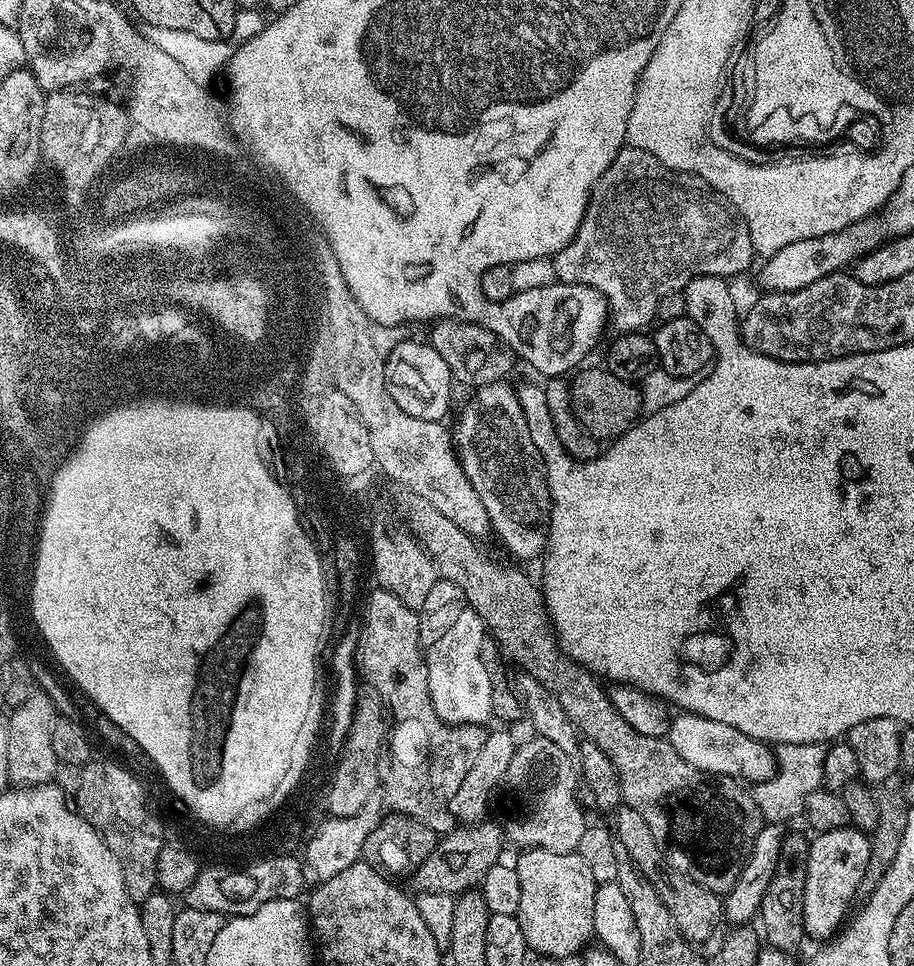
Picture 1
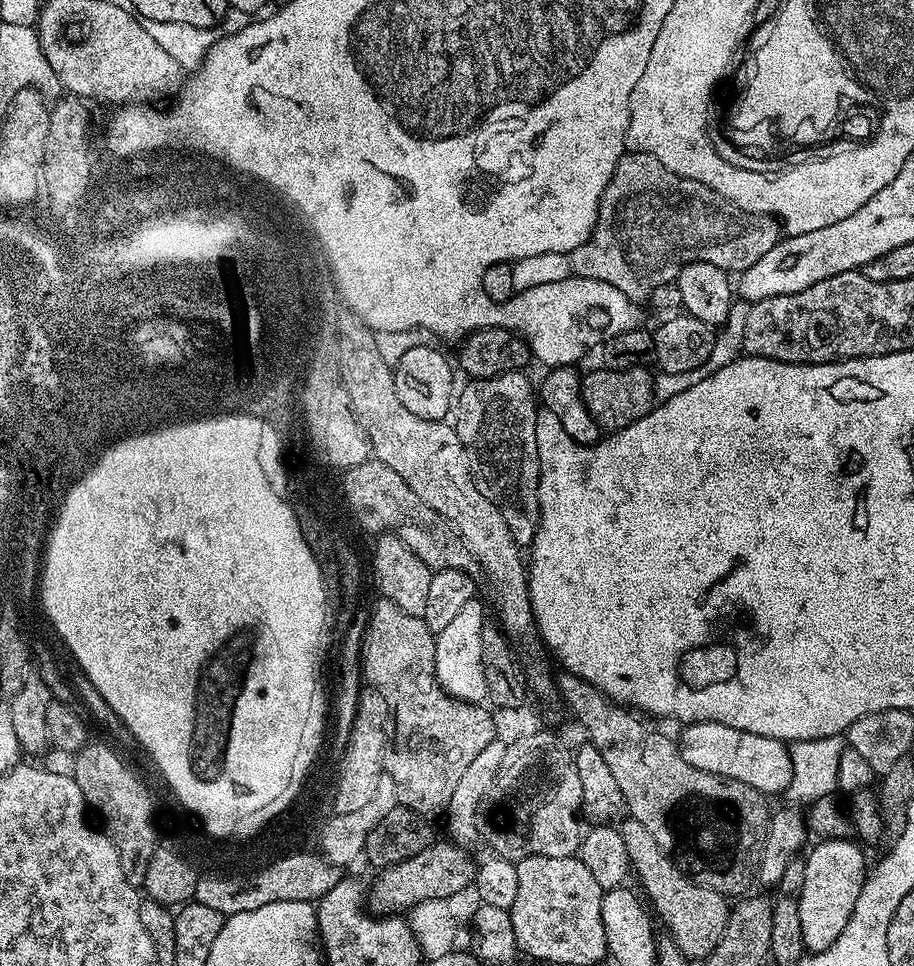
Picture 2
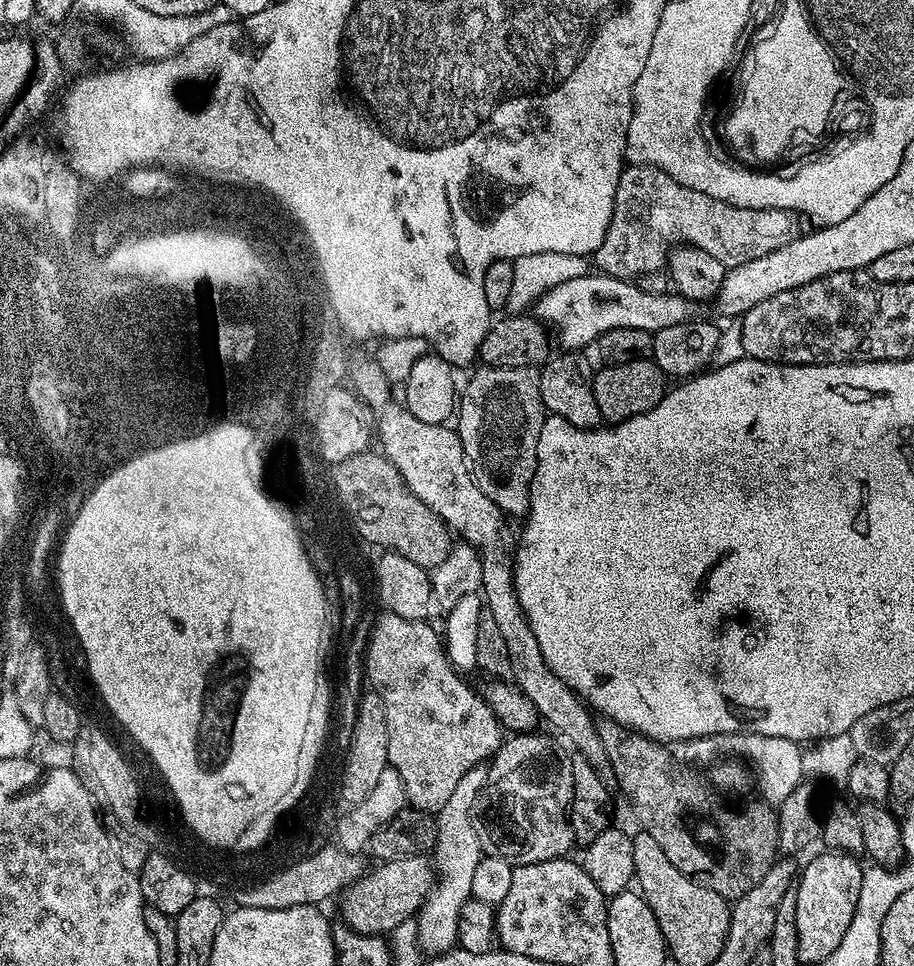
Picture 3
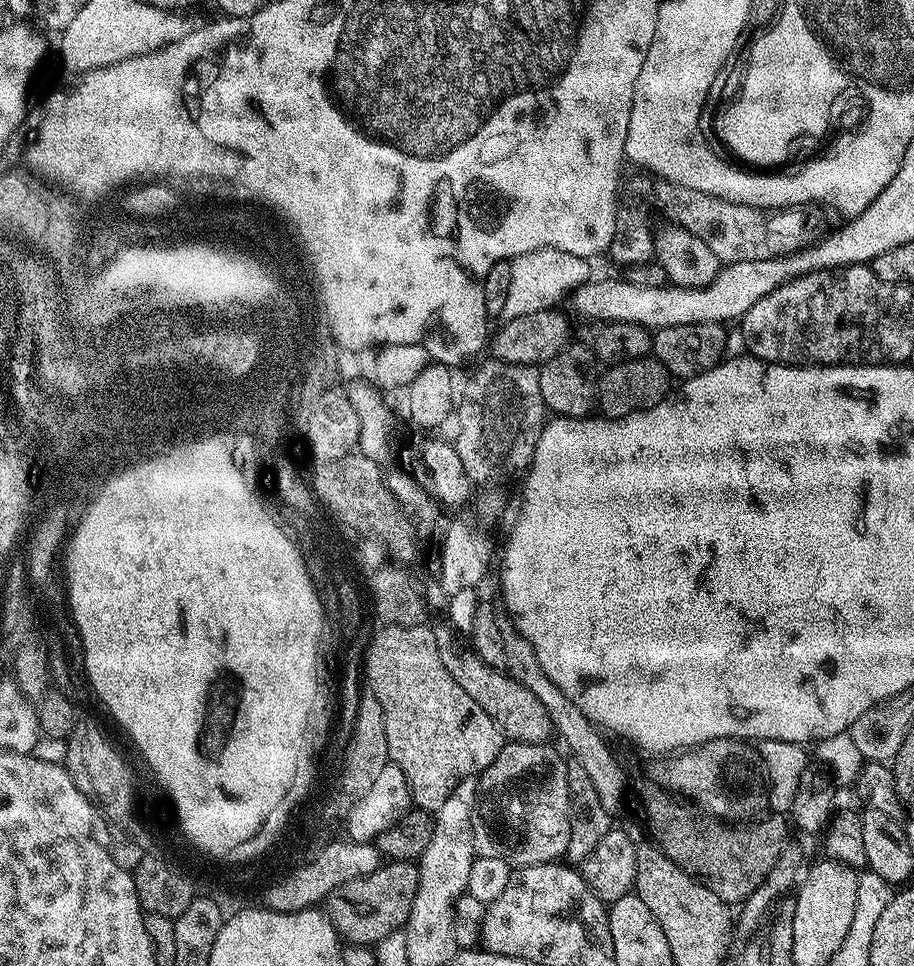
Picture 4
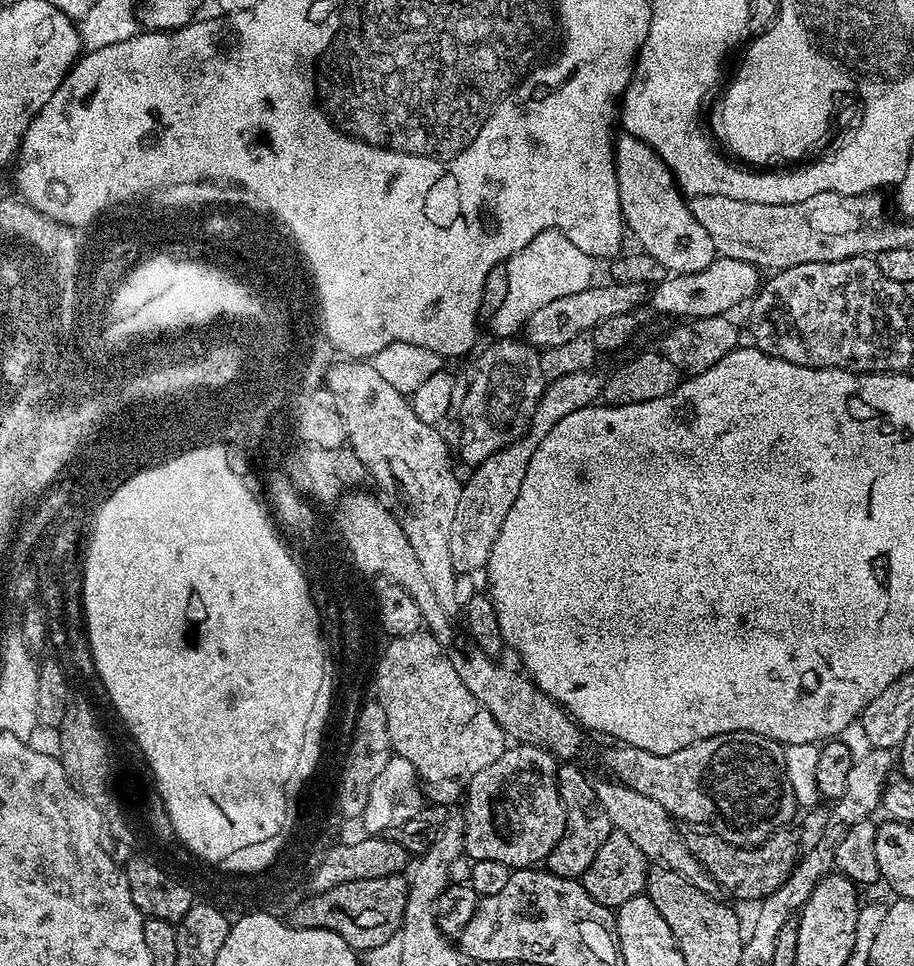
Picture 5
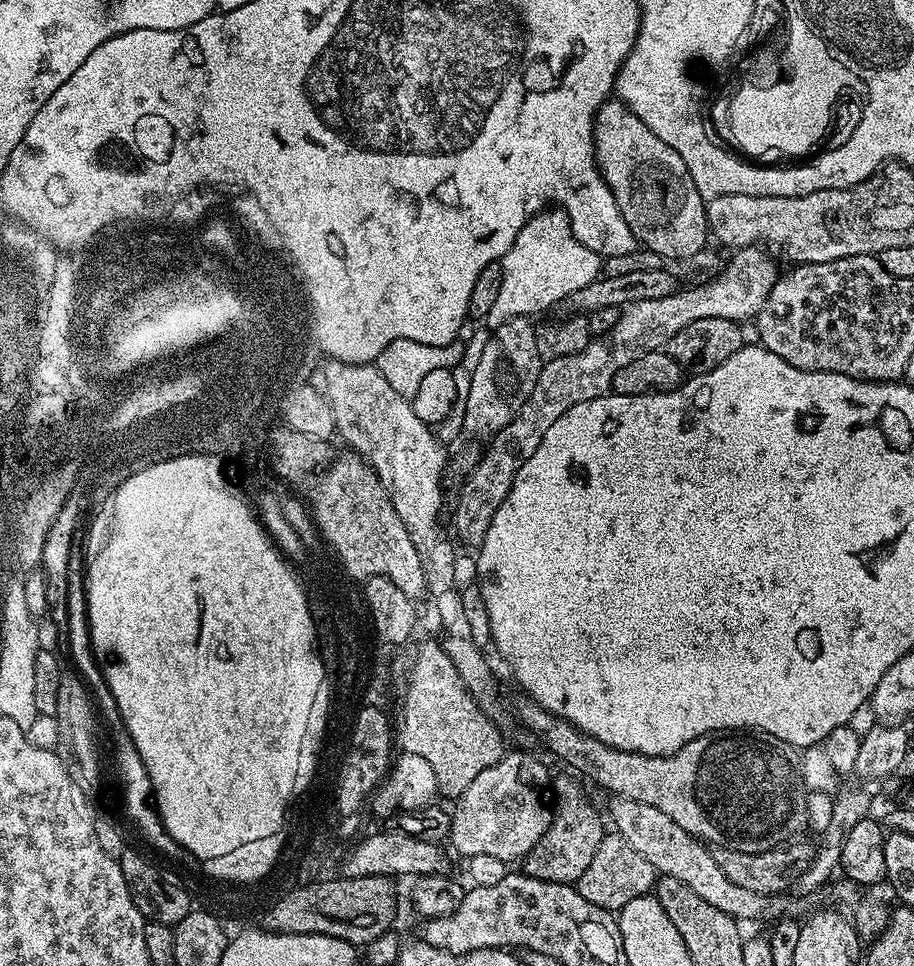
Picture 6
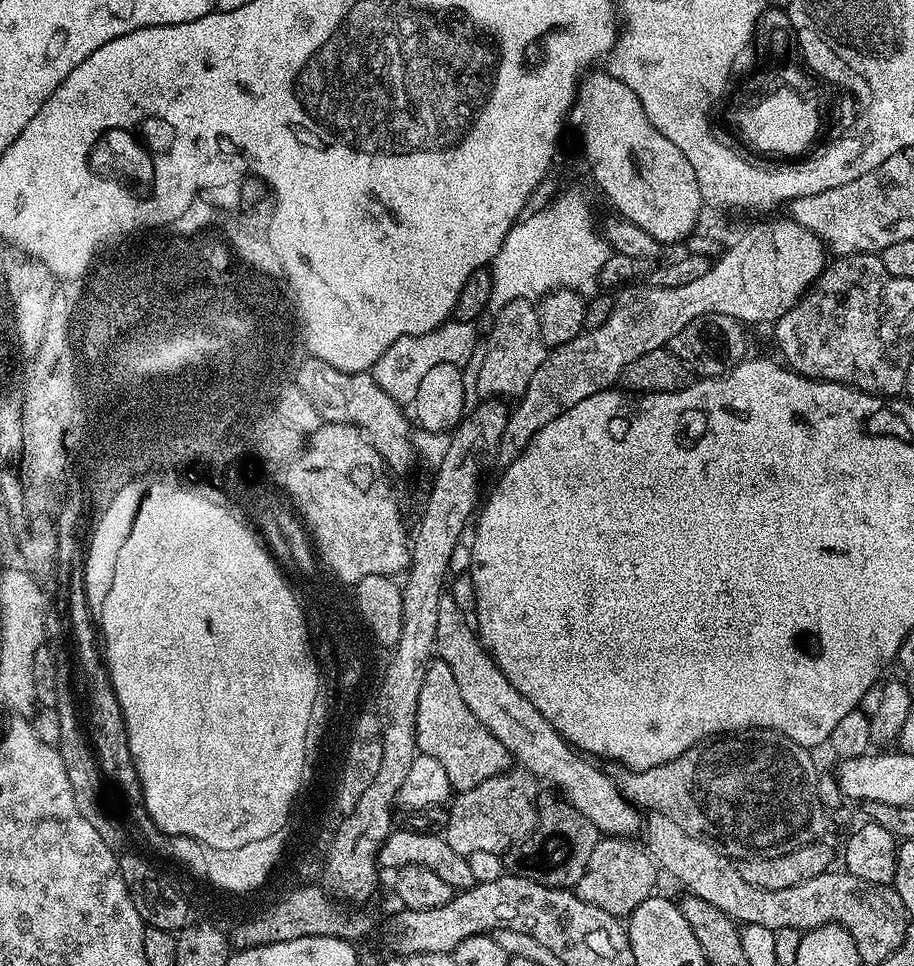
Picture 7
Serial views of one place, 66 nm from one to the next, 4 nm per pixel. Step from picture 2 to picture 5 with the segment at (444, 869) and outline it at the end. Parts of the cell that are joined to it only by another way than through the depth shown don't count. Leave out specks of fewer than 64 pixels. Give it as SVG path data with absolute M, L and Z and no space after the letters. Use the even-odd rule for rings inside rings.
M403 875L383 876L382 878L366 878L356 882L341 880L336 889L327 892L327 895L316 897L308 901L297 912L291 923L297 928L325 928L337 932L351 948L365 950L374 946L381 946L391 935L399 933L400 924L404 921L408 906L408 881Z

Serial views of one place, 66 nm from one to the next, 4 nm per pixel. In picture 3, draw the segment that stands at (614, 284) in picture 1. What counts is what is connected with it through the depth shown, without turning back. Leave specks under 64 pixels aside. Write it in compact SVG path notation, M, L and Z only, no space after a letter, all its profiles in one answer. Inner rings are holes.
M632 162L620 176L618 190L614 194L610 226L606 230L606 238L602 238L602 246L598 246L594 253L594 264L596 260L605 277L632 282L661 271L670 252L670 248L664 244L676 239L685 240L686 243L692 244L688 246L693 249L718 258L718 262L722 262L725 269L730 269L742 266L742 262L754 262L754 258L763 258L764 255L791 243L798 235L796 220L797 217L786 210L750 210L730 206L718 198L710 198L710 194L702 194L702 190L690 190L690 186L674 182L670 174L651 168L649 164Z

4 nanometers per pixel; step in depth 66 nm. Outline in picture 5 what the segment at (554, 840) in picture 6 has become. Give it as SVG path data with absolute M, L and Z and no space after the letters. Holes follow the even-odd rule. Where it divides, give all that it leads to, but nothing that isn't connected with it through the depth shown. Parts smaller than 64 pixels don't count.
M564 762L556 769L558 794L562 798L564 809L568 812L568 831L558 842L558 846L550 850L546 861L547 871L571 880L580 880L583 877L586 866L594 862L602 842L606 842L606 838L610 838L614 830L610 814L606 814L606 810L602 810L598 802L593 781L588 781L587 774L578 765L576 762Z

